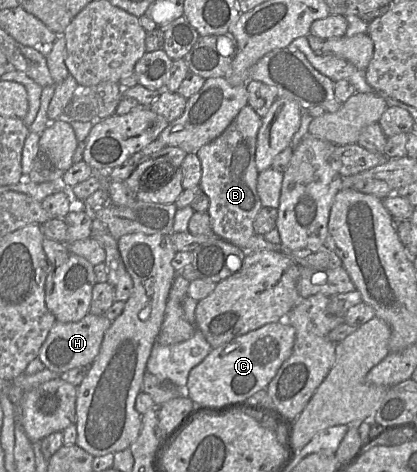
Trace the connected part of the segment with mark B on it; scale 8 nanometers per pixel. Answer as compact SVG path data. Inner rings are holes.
M247 104L225 131L197 151L202 173L201 191L209 198L207 213L212 231L222 240L245 251L256 234L253 224L263 207L257 192L258 170L255 163L257 136L262 118Z

